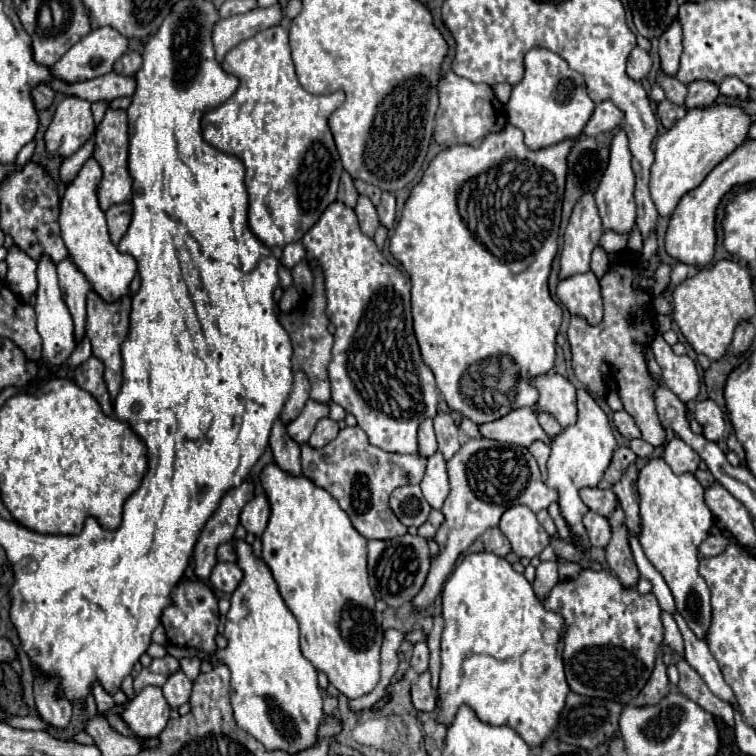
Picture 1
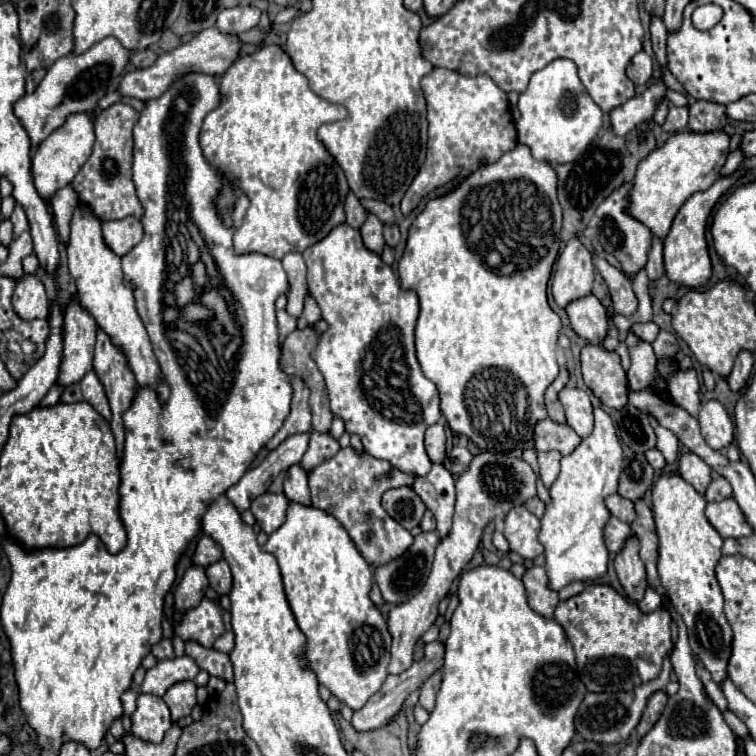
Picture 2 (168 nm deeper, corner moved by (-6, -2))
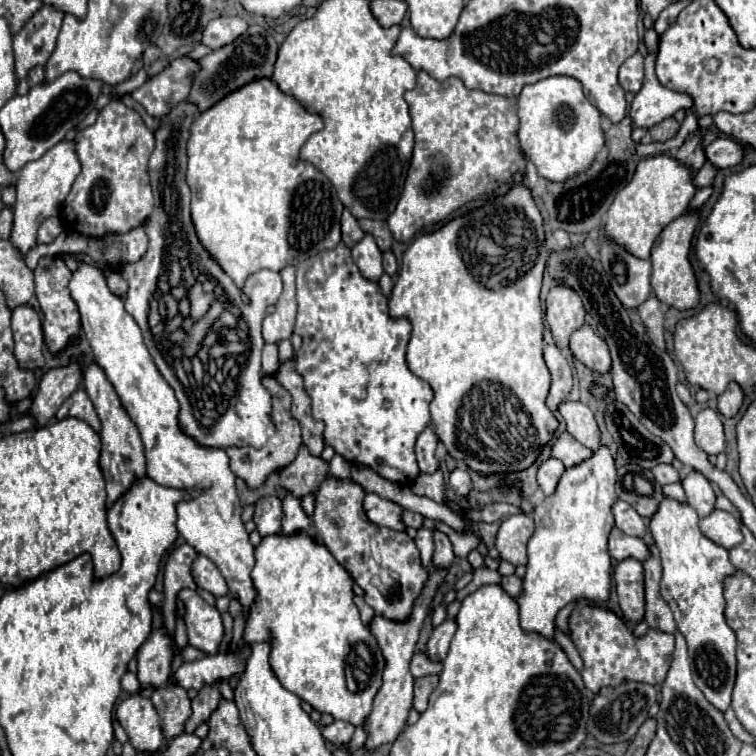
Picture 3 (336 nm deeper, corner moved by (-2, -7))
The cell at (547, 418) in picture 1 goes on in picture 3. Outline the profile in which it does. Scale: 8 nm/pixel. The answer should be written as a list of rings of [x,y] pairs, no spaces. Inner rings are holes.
[[[544,345],[544,361],[552,375],[552,385],[546,405],[550,407],[550,411],[556,411],[572,389],[572,371],[564,353],[556,345]]]

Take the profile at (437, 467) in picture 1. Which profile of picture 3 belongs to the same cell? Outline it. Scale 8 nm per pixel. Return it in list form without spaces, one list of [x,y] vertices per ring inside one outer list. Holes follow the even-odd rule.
[[[434,531],[434,543],[436,543],[436,551],[434,551],[432,565],[436,569],[450,569],[450,565],[454,561],[454,551],[452,551],[450,539],[444,533]]]

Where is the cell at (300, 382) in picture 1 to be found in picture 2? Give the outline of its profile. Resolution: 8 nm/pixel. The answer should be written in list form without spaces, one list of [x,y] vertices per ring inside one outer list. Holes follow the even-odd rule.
[[[292,378],[292,388],[294,388],[294,396],[292,396],[292,410],[284,422],[284,426],[276,432],[276,436],[266,444],[270,450],[274,450],[282,440],[286,440],[292,434],[298,432],[308,432],[310,430],[310,406],[308,406],[308,396],[310,390],[306,390],[306,382],[302,382],[302,378]]]

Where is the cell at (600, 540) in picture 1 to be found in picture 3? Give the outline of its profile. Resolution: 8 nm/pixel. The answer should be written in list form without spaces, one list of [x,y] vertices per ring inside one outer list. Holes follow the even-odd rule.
[[[612,529],[610,533],[610,539],[608,539],[608,549],[610,549],[610,555],[616,559],[616,561],[624,561],[628,557],[632,559],[638,559],[638,561],[646,561],[650,557],[650,551],[648,551],[648,545],[638,539],[638,537],[630,537],[626,533],[622,533],[620,529]]]

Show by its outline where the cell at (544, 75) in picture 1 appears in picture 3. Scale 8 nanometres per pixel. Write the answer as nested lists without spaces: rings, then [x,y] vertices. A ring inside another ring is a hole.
[[[556,75],[526,85],[518,97],[520,147],[536,165],[540,177],[562,183],[590,167],[594,155],[604,147],[600,111],[582,93],[582,83],[574,77]]]

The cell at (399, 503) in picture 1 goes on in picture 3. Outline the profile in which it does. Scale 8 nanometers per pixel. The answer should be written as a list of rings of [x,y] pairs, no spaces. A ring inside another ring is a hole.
[[[368,493],[364,497],[364,511],[366,511],[366,517],[376,525],[390,527],[390,529],[396,529],[396,531],[406,529],[402,519],[400,519],[402,507],[392,503],[392,501],[386,501],[386,499],[378,497],[376,493]]]

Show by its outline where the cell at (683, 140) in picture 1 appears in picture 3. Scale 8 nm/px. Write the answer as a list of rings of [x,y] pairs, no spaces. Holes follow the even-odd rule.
[[[668,155],[646,157],[638,163],[632,181],[622,191],[618,191],[614,203],[610,205],[604,223],[604,235],[608,241],[626,247],[630,255],[648,259],[652,243],[656,241],[660,231],[686,211],[694,193],[696,187],[692,185],[688,167]]]

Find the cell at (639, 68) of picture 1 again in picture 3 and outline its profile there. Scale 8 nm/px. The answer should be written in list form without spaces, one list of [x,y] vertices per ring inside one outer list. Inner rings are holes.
[[[636,51],[632,57],[628,57],[618,73],[618,81],[624,91],[638,93],[644,81],[644,57],[640,51]]]

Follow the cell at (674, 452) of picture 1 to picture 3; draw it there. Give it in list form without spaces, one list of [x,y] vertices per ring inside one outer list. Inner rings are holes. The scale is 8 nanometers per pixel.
[[[692,471],[684,481],[682,487],[686,491],[688,497],[688,505],[696,509],[696,513],[700,517],[710,515],[710,511],[714,511],[714,503],[716,503],[716,495],[712,489],[712,483],[698,471]]]

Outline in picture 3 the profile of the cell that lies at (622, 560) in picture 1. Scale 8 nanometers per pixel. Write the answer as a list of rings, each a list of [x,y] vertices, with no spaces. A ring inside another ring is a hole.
[[[624,559],[614,567],[620,609],[632,625],[644,619],[644,569],[636,559]]]

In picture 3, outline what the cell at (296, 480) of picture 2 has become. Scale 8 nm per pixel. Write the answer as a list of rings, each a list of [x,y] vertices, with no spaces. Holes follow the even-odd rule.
[[[286,493],[284,497],[284,517],[280,535],[296,535],[296,533],[312,533],[312,523],[300,507],[300,501]]]

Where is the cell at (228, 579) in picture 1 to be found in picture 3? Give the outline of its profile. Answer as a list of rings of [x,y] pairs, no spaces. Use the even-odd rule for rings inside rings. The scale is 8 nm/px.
[[[196,555],[194,563],[192,563],[192,579],[200,589],[210,591],[214,597],[228,595],[228,587],[226,587],[226,581],[224,581],[222,573],[204,555]]]

